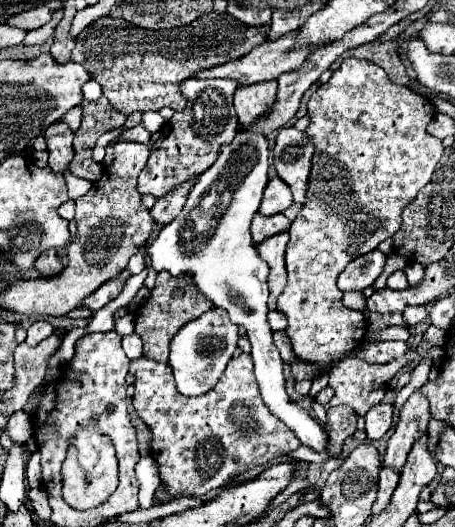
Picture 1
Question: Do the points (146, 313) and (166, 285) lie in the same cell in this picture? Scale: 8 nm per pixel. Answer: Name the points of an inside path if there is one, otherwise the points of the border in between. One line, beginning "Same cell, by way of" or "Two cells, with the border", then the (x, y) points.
Same cell, by way of (153, 302), (163, 299)

